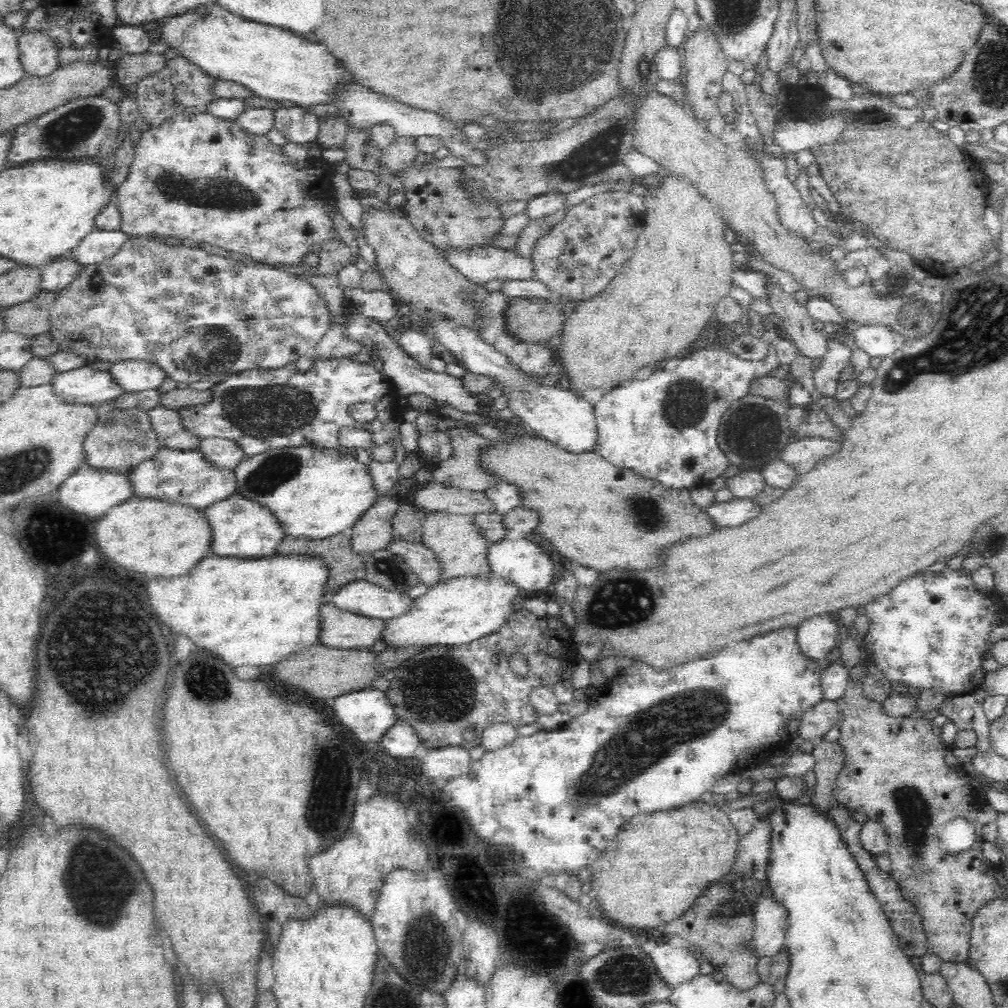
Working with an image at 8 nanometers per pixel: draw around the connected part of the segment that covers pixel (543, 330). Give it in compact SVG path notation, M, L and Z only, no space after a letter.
M555 296L551 298L508 298L508 306L505 310L507 330L516 338L532 344L545 343L552 336L562 334L562 324L567 321L568 315L572 314L578 302L565 300Z

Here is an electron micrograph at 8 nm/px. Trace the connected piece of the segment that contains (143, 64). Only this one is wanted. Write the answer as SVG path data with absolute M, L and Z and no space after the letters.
M123 54L114 64L114 78L117 85L124 87L140 82L149 73L158 72L168 62L164 54Z

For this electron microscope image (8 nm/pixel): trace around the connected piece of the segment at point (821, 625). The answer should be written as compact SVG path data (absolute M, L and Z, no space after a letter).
M814 616L796 628L796 646L800 655L821 662L834 646L838 625L826 616Z

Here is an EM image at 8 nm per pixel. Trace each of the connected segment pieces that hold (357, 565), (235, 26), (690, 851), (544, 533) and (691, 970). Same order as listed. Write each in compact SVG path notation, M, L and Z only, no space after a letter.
M352 529L339 532L336 536L312 539L286 536L278 546L279 554L308 554L322 556L330 568L330 578L327 580L327 602L336 595L345 584L364 578L366 567L363 556L354 551L351 543Z
M215 4L198 8L184 16L166 19L159 22L159 32L162 41L170 49L179 50L180 56L186 57L197 64L205 73L220 81L234 81L250 89L255 96L277 102L286 102L292 106L316 106L316 104L339 103L339 96L354 84L346 66L334 58L322 44L312 44L302 40L290 31L256 21L246 21L240 16L231 14L228 10Z
M700 800L668 812L640 814L624 824L616 840L592 866L594 896L606 914L614 918L622 929L656 928L664 922L680 918L694 904L702 890L710 888L722 876L733 872L739 835L728 815L720 805L709 805Z
M536 435L516 436L509 441L494 443L494 446L487 450L486 458L484 458L484 465L488 467L490 473L498 475L500 479L508 480L508 483L518 485L518 489L520 489L520 493L522 493L522 497L524 497L522 505L540 513L540 524L535 532L535 537L543 542L558 558L564 558L564 562L566 562L566 560L576 562L576 564L580 564L580 567L592 568L598 572L608 572L608 570L614 570L614 568L618 568L618 570L648 570L648 568L654 568L654 566L660 566L660 564L662 564L662 556L660 556L660 554L662 554L670 544L682 542L684 538L696 538L702 536L702 534L710 534L710 532L718 530L718 527L714 525L714 521L710 519L708 513L700 509L698 505L693 502L690 491L687 489L677 490L665 488L656 479L648 479L642 477L635 471L616 467L612 462L606 461L598 452L587 452L584 453L584 455L576 455L563 451L558 445Z
M658 942L650 953L650 959L658 975L670 987L682 984L698 976L703 959L694 956L693 948L672 948L668 942Z

